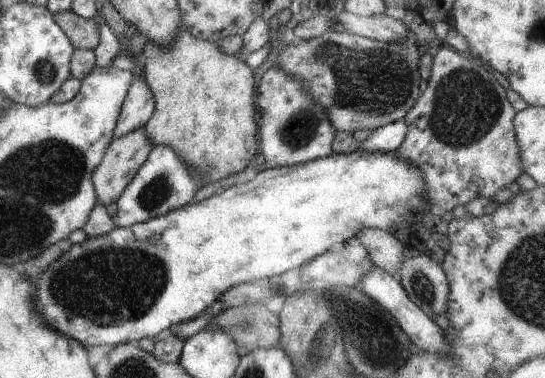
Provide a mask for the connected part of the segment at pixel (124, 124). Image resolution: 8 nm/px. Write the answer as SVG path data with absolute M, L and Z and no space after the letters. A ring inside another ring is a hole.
M141 75L132 78L133 81L125 93L117 123L113 129L112 139L117 139L133 129L144 127L154 109L153 93L149 91L145 79Z

